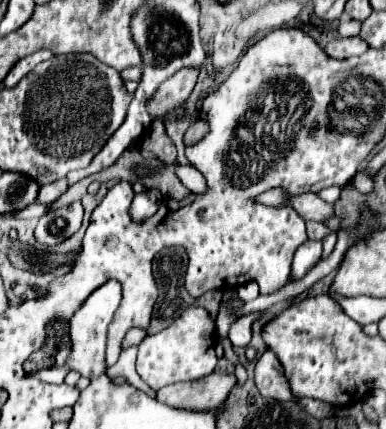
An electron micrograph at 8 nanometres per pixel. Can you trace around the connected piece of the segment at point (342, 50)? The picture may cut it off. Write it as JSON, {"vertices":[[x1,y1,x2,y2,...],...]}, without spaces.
{"vertices":[[353,36,353,38,337,38,337,40,333,40,333,42,329,42,325,46,325,52,331,58,343,60,343,58,365,54,367,52,367,44,363,44,363,40,359,40,357,36]]}

